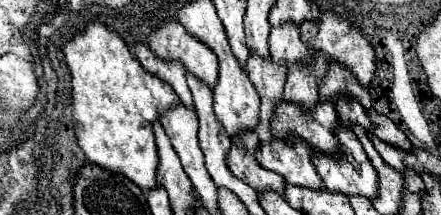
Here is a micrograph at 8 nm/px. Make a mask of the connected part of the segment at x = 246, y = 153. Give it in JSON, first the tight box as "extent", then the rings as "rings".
{"extent":[226,130,284,194],"rings":[[[248,130],[242,136],[232,136],[232,146],[228,150],[226,164],[232,174],[236,174],[246,184],[250,184],[256,192],[274,190],[274,192],[282,194],[284,192],[284,178],[276,172],[262,168],[256,162],[258,144],[260,144],[260,140],[256,136],[256,130]]]}

